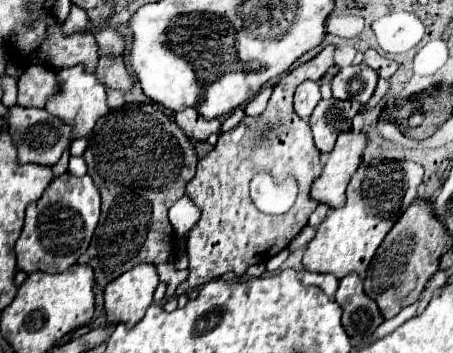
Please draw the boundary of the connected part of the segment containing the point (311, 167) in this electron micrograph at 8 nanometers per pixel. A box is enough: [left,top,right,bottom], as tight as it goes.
[177,45,335,295]

